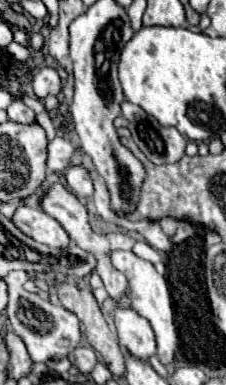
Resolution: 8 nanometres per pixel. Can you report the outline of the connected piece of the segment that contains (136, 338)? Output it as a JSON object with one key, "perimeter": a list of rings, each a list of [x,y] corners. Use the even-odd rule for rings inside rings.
{"perimeter":[[[118,308],[114,312],[114,324],[118,328],[120,344],[126,346],[130,354],[142,360],[148,360],[152,354],[156,354],[152,326],[134,308]]]}

